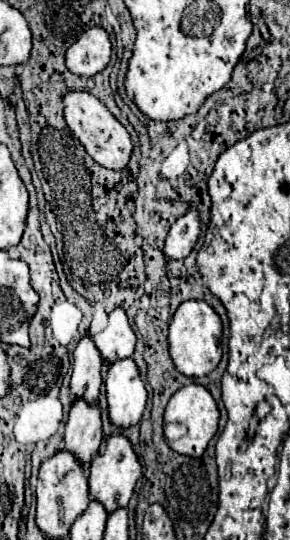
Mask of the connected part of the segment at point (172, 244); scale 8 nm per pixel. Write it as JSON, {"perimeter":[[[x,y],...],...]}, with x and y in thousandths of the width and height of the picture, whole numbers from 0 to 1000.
{"perimeter":[[[648,387],[641,398],[628,398],[593,420],[572,439],[566,469],[586,480],[634,480],[669,461],[676,446],[690,439],[690,391]]]}

